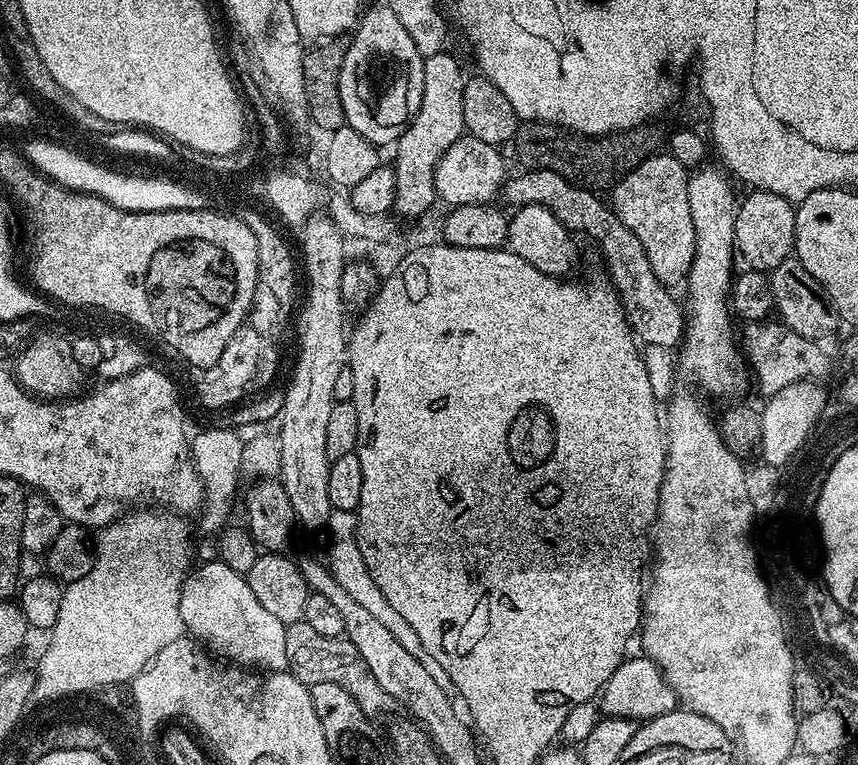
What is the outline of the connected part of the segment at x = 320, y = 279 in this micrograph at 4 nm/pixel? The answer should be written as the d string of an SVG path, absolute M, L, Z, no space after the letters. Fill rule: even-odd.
M331 218L312 220L305 237L308 265L302 269L306 278L306 285L311 289L311 299L302 304L300 309L300 334L298 337L298 351L296 369L292 372L292 381L284 388L284 405L278 417L280 432L280 470L278 479L286 490L286 498L290 498L290 506L294 506L294 514L301 525L308 528L321 528L327 525L329 516L333 513L330 506L329 479L330 462L326 458L326 426L330 419L332 405L337 403L336 383L346 372L346 353L348 351L349 333L344 332L344 316L346 309L344 301L339 297L339 281L346 271L344 260L344 244L346 237L336 228Z

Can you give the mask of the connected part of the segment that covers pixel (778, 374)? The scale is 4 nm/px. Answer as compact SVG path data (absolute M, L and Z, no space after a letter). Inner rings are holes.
M772 318L759 323L748 322L743 327L742 356L750 372L752 367L756 375L756 384L760 387L762 397L772 397L791 383L815 381L827 374L828 356L820 349L823 347L817 341L802 338L802 334L794 334L794 330Z

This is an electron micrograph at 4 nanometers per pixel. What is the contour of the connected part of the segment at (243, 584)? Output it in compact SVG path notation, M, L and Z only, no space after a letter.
M212 558L209 564L189 571L180 591L180 613L185 633L209 653L233 665L264 674L287 669L285 624L278 622L278 618L269 614L258 598L254 598L254 590L250 590L247 579L230 570L230 566L220 559Z

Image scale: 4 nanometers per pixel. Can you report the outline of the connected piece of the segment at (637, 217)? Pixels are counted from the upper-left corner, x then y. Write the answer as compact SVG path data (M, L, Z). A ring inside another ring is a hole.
M656 154L644 164L639 171L633 171L628 180L621 184L619 192L610 194L610 207L616 217L629 228L642 242L642 250L646 250L646 258L650 258L650 267L654 270L654 278L666 286L683 285L688 279L688 271L694 262L694 218L690 218L690 194L688 193L689 169L678 162L671 154Z

